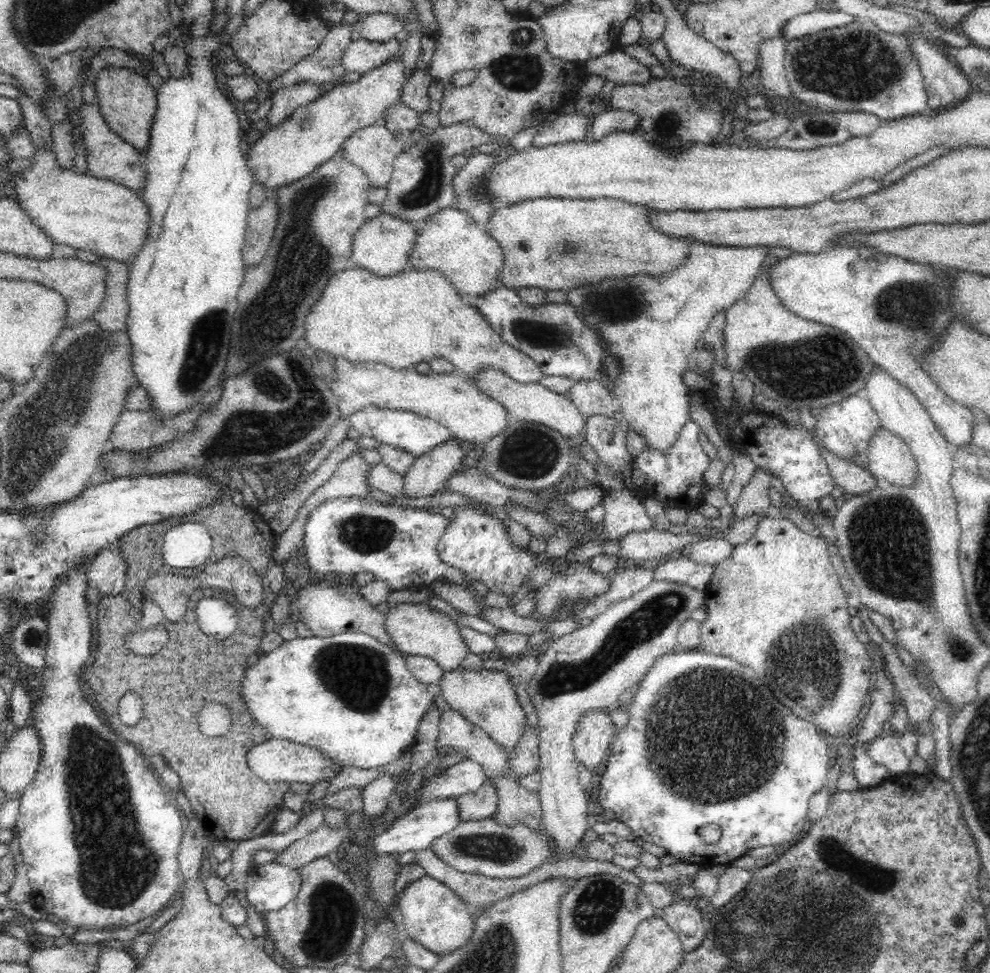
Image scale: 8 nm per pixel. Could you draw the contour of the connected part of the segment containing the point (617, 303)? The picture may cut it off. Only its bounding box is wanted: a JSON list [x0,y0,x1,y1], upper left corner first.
[566,241,768,457]

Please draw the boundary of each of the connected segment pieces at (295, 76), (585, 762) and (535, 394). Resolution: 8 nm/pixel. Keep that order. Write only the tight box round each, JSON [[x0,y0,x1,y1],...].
[[270,20,360,94],[572,712,617,774],[474,368,586,441]]

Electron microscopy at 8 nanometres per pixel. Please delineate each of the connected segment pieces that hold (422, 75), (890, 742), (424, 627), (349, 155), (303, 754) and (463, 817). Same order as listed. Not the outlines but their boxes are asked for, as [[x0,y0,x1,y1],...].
[[400,69,433,115],[865,735,910,775],[386,603,470,672],[342,122,406,188],[245,737,341,787],[456,780,497,822]]

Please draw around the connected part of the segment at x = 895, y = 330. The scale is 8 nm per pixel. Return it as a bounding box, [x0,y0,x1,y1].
[768,244,972,447]

